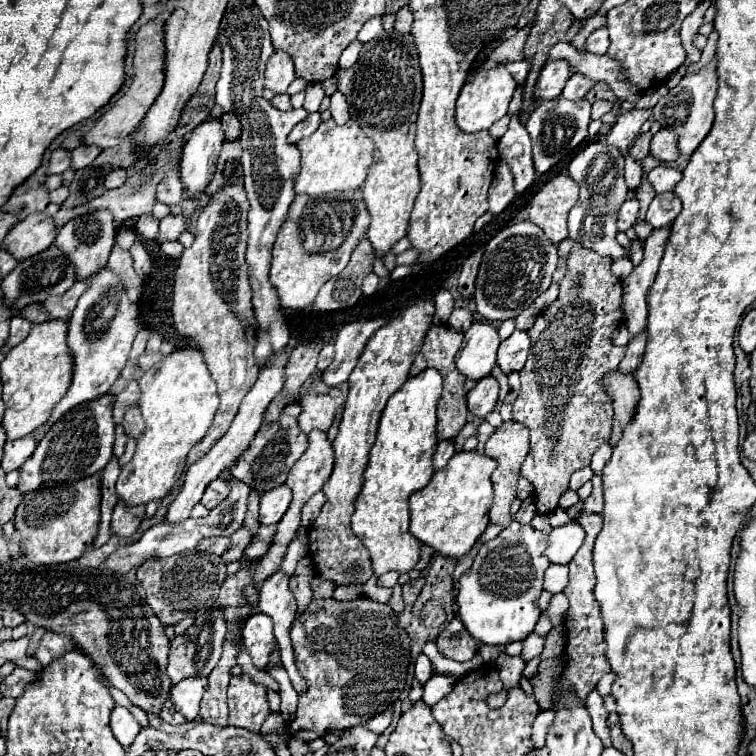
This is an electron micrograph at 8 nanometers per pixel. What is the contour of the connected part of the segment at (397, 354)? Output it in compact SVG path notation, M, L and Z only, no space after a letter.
M429 295L415 299L415 303L401 309L385 327L377 329L371 335L361 359L357 361L357 367L349 377L349 397L343 409L343 419L339 423L339 433L333 441L335 467L329 481L323 485L327 503L323 505L319 517L309 531L309 553L315 573L337 587L351 583L363 585L373 577L369 551L351 531L351 515L355 511L355 499L363 487L363 473L369 463L369 451L377 437L379 417L387 405L387 399L407 381L409 367L423 345L425 333L433 323L433 315L435 305Z

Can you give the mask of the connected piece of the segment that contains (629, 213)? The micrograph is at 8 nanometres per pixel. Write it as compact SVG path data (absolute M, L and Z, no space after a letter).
M637 197L625 201L619 209L619 219L617 219L617 229L619 231L627 231L629 227L633 227L635 219L637 219L637 211L639 211L639 201Z

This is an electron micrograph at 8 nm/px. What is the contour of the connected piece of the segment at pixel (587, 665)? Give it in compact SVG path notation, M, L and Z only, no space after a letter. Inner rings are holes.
M581 513L577 517L585 529L585 541L581 545L581 549L577 551L577 555L573 557L573 561L569 563L569 585L563 591L569 597L569 611L567 611L567 619L565 619L565 629L567 629L567 665L565 665L565 675L561 679L561 685L565 685L567 691L575 693L579 697L581 703L585 703L587 695L595 689L597 681L609 673L609 663L605 657L605 641L603 641L603 619L601 619L601 607L593 595L593 587L595 587L595 573L593 573L593 561L591 561L591 553L593 553L593 543L595 537L599 535L601 527L603 527L603 517L601 515L587 515Z

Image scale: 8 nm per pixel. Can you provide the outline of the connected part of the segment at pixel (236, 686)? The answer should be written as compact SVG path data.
M245 673L231 677L227 701L229 701L229 723L247 731L259 733L263 721L271 713L267 701L267 687L251 681Z

